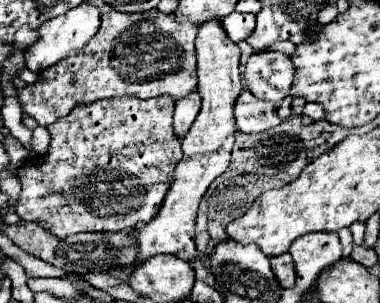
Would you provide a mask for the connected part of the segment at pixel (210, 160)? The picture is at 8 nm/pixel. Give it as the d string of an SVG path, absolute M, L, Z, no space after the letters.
M209 21L199 25L199 35L195 39L197 49L197 75L199 75L199 93L203 97L203 107L197 119L193 121L189 133L183 137L183 159L175 167L175 177L171 189L165 197L165 203L157 217L147 225L133 229L139 241L139 259L135 265L157 253L171 253L183 261L189 261L195 269L197 279L207 281L213 287L213 275L205 269L205 265L197 259L195 249L195 217L201 197L207 187L229 167L233 135L235 135L235 119L233 119L233 103L241 93L241 77L239 77L239 47L225 35L219 21Z

